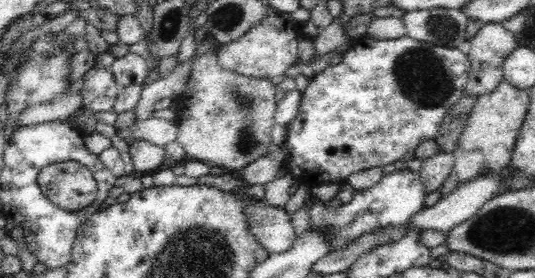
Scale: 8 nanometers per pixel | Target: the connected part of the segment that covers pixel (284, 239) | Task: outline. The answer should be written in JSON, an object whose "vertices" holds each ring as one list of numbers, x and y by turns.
{"vertices":[[264,200,247,201,247,221,251,233,269,255,286,252,296,242,296,231,284,208,269,205]]}

